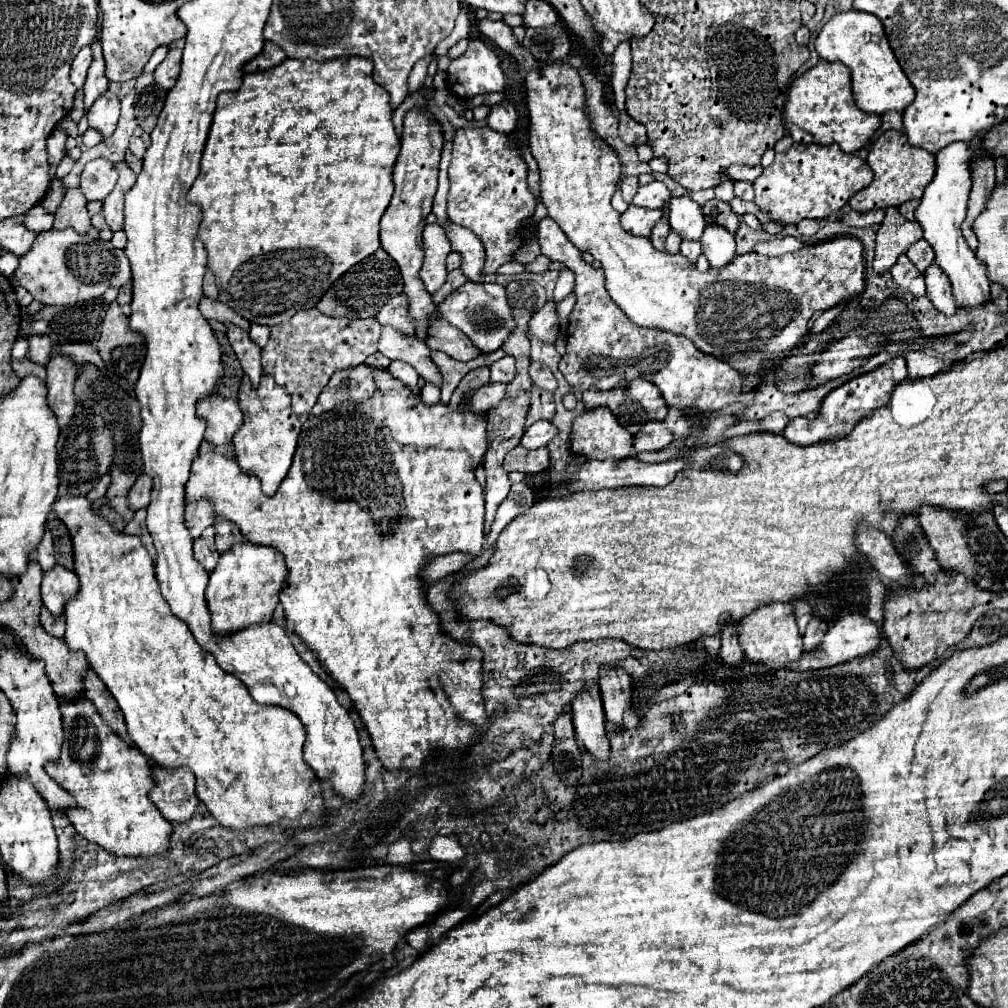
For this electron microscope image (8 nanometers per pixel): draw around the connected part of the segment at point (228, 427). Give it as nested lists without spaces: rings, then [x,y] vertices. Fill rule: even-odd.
[[[221,394],[201,400],[197,412],[207,420],[205,440],[215,446],[231,444],[231,438],[243,424],[243,416],[237,402],[223,398]]]

